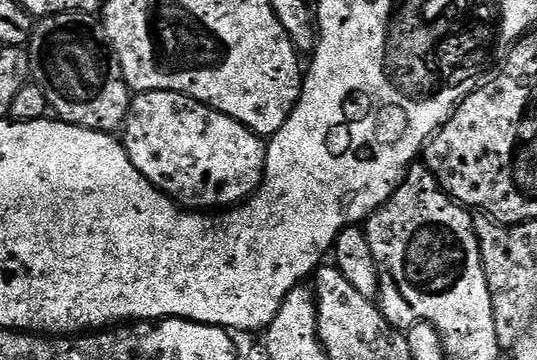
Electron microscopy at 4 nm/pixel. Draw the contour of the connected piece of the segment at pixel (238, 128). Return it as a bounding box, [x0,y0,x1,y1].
[122,90,268,212]

